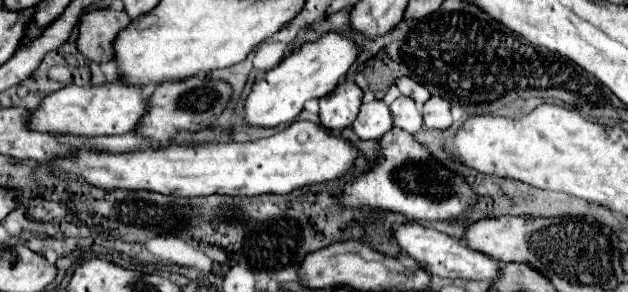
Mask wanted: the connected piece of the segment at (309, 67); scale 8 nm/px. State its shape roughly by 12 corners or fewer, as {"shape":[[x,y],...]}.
{"shape":[[323,34],[255,82],[245,124],[277,128],[329,94],[357,44]]}

